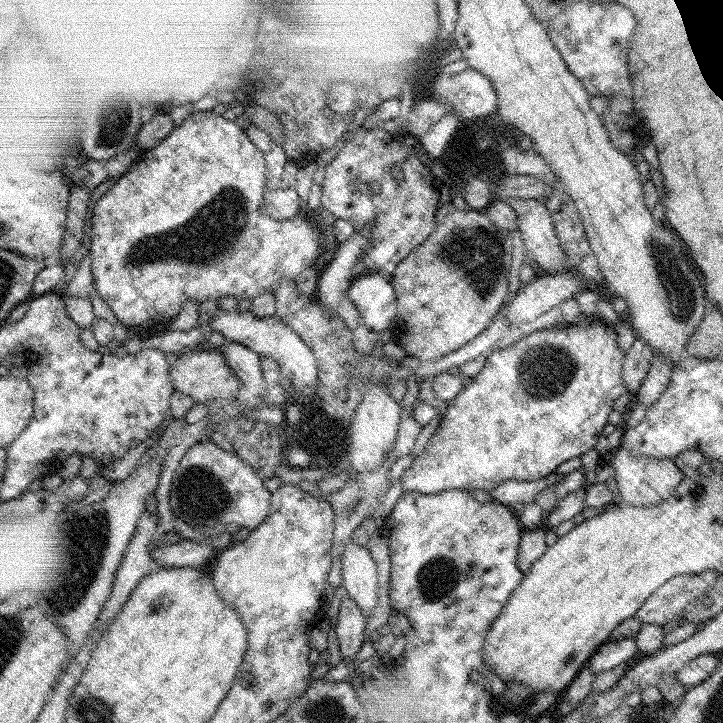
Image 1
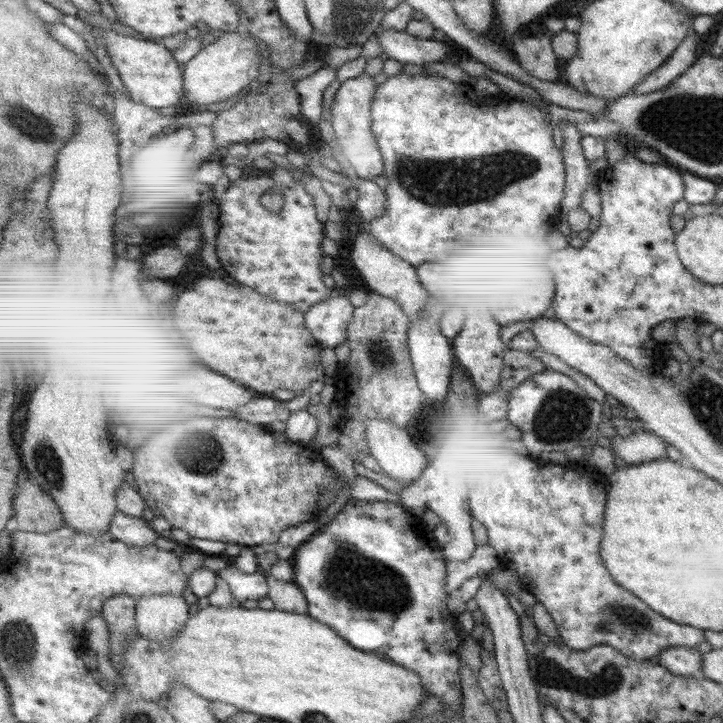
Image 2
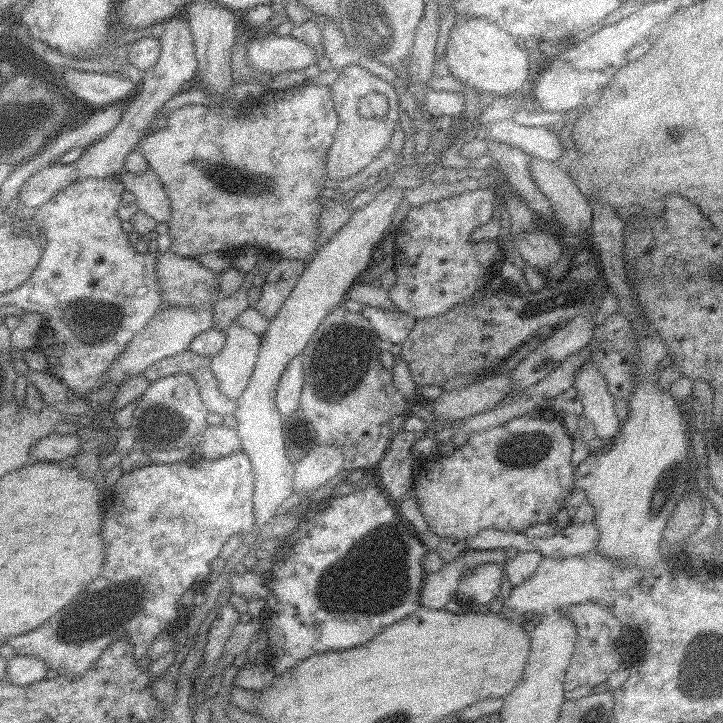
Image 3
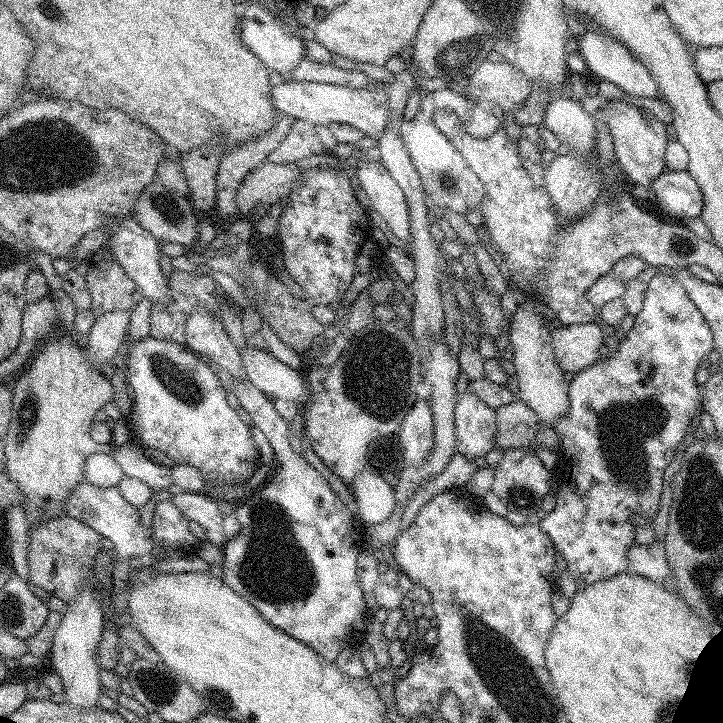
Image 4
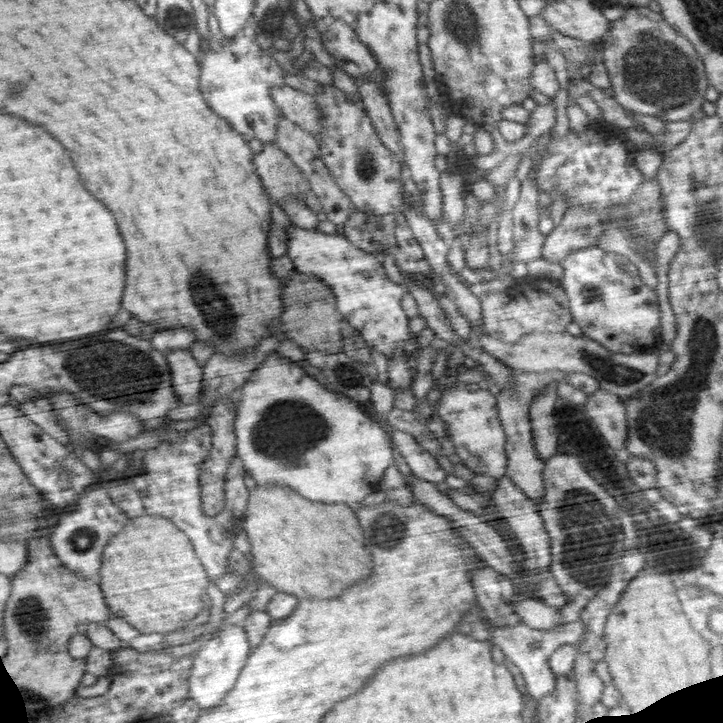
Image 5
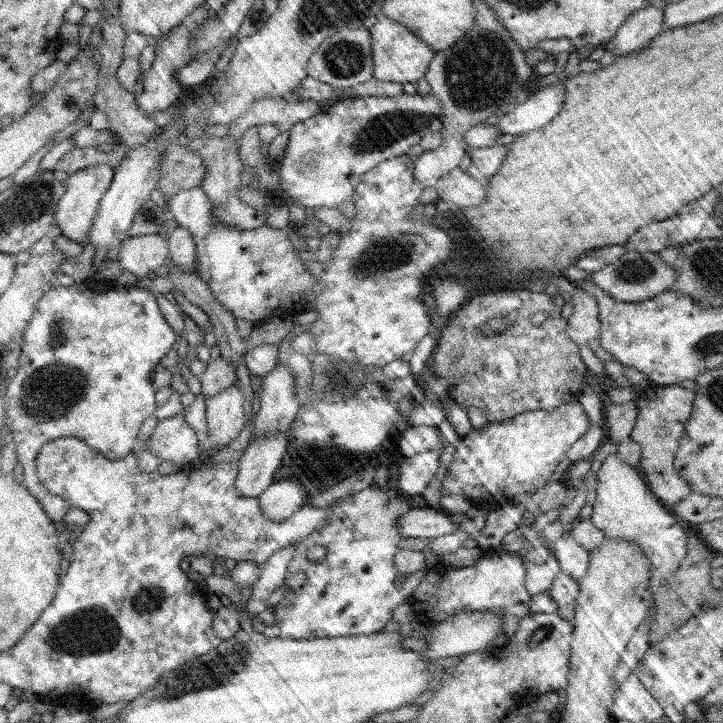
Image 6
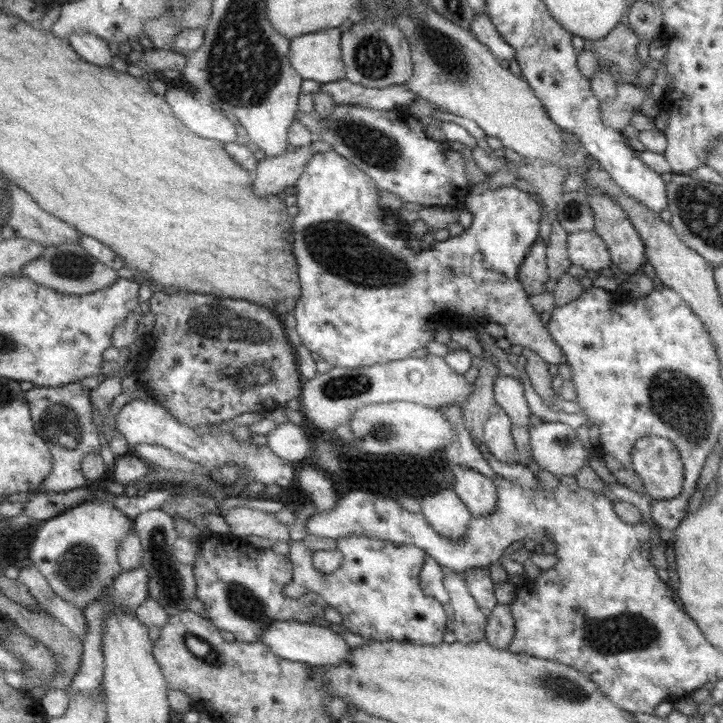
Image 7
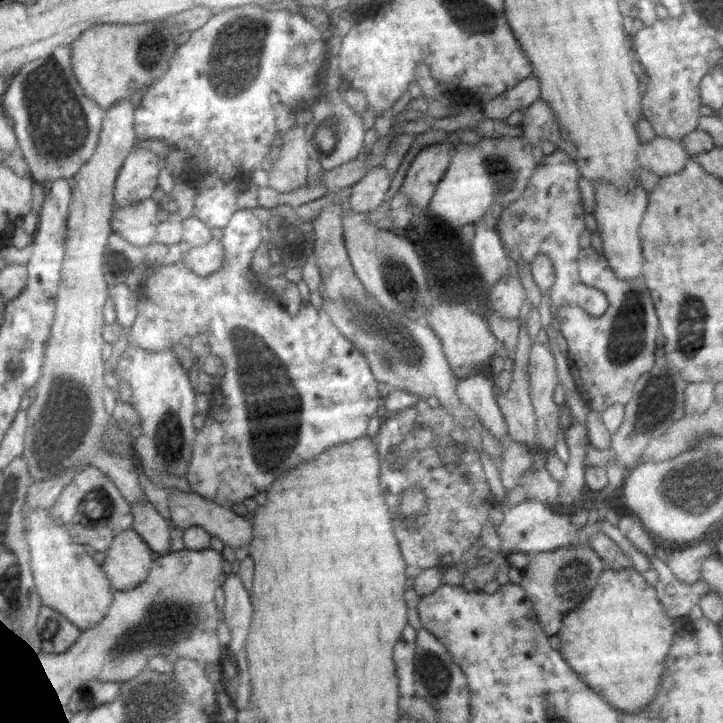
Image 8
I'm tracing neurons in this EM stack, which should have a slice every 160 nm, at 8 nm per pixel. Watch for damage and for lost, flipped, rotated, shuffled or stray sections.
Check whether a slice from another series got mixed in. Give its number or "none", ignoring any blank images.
5

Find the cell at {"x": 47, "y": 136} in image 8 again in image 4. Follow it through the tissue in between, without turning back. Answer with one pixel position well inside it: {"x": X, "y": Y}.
{"x": 711, "y": 300}

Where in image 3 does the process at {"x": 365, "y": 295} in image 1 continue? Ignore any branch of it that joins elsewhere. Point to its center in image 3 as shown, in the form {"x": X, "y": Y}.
{"x": 393, "y": 326}

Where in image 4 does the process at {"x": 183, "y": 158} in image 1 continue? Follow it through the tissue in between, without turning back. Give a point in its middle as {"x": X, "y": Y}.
{"x": 560, "y": 262}

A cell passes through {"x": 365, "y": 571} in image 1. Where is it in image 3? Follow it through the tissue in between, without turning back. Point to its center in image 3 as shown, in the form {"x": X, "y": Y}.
{"x": 335, "y": 269}

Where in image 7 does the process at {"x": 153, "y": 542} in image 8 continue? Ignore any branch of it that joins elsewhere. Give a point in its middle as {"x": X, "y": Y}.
{"x": 397, "y": 97}

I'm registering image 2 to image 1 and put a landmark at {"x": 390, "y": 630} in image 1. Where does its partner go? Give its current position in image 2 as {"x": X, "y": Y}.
{"x": 456, "y": 615}

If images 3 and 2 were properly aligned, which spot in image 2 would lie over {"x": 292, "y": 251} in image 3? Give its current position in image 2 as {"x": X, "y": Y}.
{"x": 430, "y": 251}

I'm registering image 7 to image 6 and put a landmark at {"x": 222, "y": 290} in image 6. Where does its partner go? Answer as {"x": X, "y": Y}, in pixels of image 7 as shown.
{"x": 500, "y": 290}

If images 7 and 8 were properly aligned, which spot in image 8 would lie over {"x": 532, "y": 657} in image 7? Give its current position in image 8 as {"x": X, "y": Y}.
{"x": 524, "y": 62}

